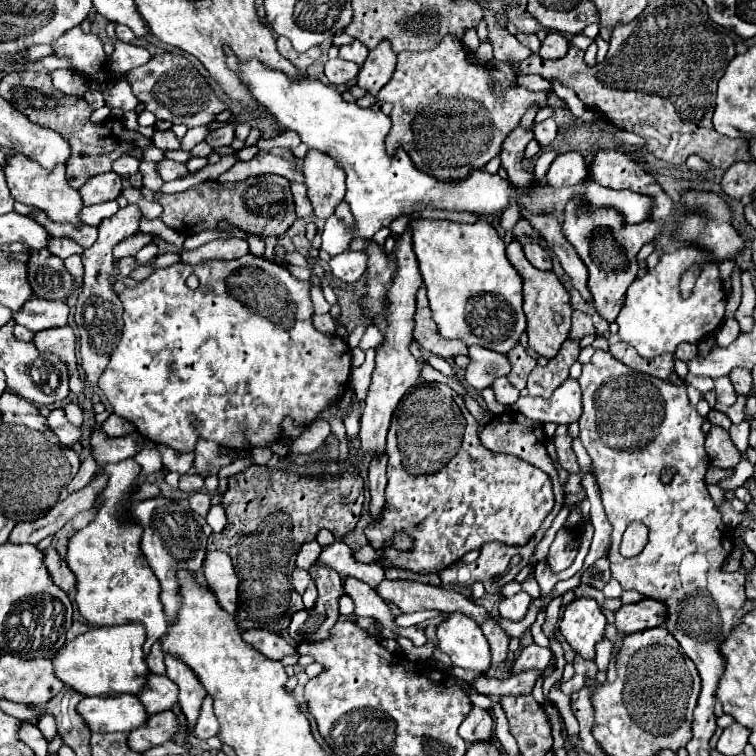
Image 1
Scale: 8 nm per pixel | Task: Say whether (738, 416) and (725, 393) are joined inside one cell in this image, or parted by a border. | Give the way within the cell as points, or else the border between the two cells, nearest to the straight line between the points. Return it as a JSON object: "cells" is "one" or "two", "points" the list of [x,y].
{"cells":"two","points":[[717,401],[721,402],[723,405],[734,405],[734,402],[737,400],[737,396]]}

